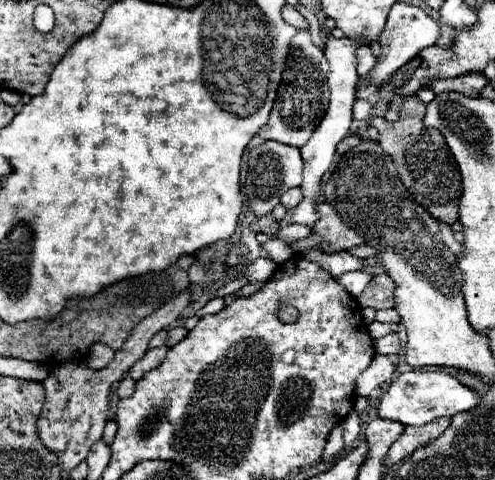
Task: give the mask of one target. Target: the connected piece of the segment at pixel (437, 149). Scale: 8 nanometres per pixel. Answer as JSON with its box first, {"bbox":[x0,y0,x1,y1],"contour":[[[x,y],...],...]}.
{"bbox":[372,97,462,225],"contour":[[[406,97],[400,107],[400,119],[388,123],[382,117],[374,117],[372,125],[380,131],[380,145],[398,165],[398,173],[406,189],[414,195],[414,199],[438,221],[448,225],[458,221],[458,205],[462,197],[462,179],[460,171],[444,137],[438,129],[426,129],[422,125],[426,105],[418,97]]]}

